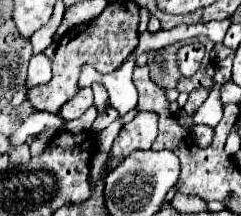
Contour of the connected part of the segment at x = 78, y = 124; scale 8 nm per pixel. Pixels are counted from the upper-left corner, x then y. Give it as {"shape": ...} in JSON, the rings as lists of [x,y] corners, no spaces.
{"shape":[[[90,106],[90,108],[80,116],[80,118],[66,122],[66,124],[64,124],[64,130],[68,130],[68,132],[76,132],[76,130],[90,130],[92,122],[96,120],[96,116],[98,116],[98,110],[96,110],[94,106]]]}

